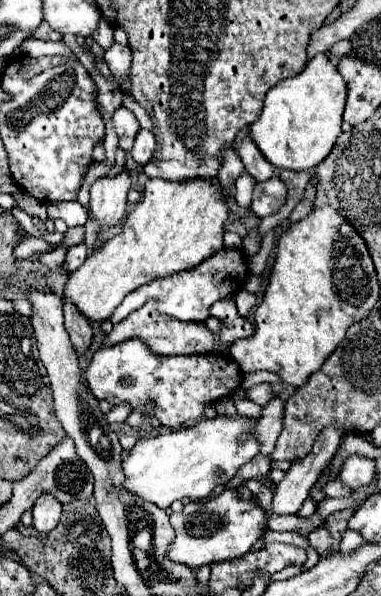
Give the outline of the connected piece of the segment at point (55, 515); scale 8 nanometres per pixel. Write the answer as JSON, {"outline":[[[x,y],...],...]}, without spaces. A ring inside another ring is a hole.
{"outline":[[[39,496],[33,506],[33,528],[37,530],[37,538],[45,540],[49,532],[57,526],[61,516],[61,504],[53,496]]]}

